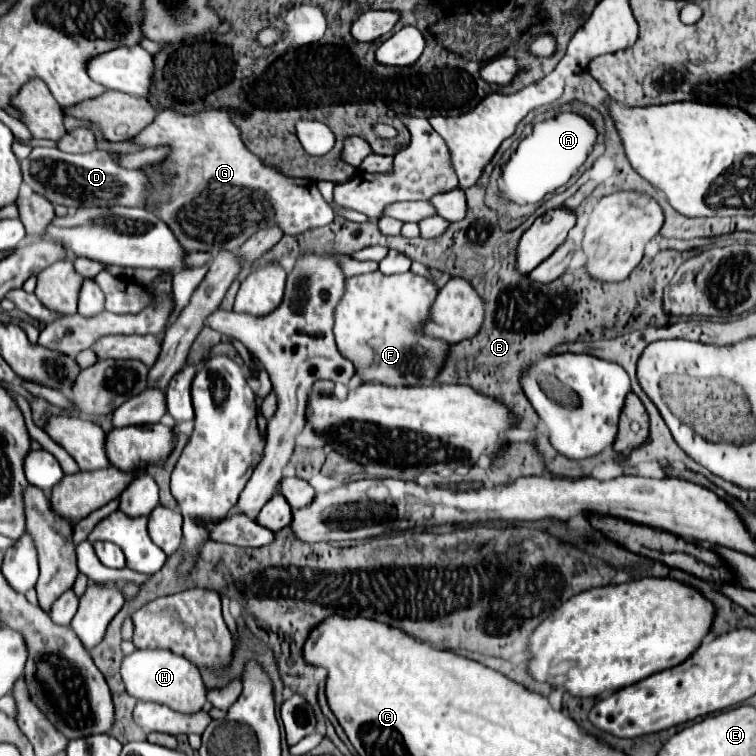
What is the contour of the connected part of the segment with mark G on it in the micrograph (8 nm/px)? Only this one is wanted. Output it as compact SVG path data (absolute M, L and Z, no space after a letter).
M162 110L138 136L136 142L142 146L172 146L172 154L162 160L172 180L170 190L156 190L158 210L154 210L166 224L172 228L174 236L188 252L236 252L252 234L260 228L278 226L284 234L302 234L310 228L326 226L334 220L332 208L324 202L318 192L316 182L306 178L284 176L278 168L266 166L256 154L252 154L240 140L238 128L232 124L228 110L208 110L184 116L172 110Z

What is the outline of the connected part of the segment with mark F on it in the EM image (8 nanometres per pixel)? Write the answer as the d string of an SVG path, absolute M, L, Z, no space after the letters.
M380 270L372 274L360 274L348 278L346 294L342 296L336 308L336 324L334 336L340 354L350 360L356 368L360 382L380 382L386 386L422 386L422 384L436 384L444 362L448 360L448 352L452 348L450 342L428 336L424 328L424 320L430 320L430 308L438 296L440 288L432 284L432 280L424 276L416 276L412 272L384 276Z

